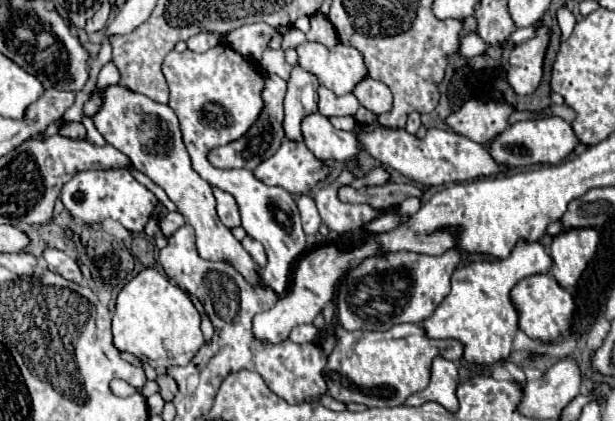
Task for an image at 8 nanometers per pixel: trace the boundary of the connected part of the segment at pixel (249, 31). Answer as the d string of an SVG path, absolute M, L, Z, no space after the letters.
M253 23L253 25L243 25L227 35L227 43L231 49L235 49L239 55L243 55L249 61L259 61L263 51L269 47L271 39L275 33L287 35L293 27L281 25L273 27L267 23Z

